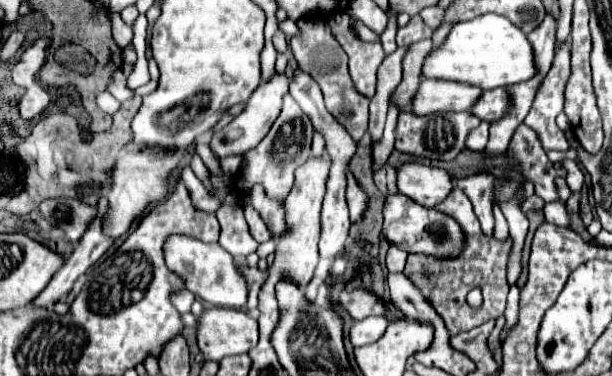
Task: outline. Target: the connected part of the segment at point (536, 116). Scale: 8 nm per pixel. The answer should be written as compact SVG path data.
M570 41L556 49L556 57L552 69L548 71L542 87L536 93L530 113L526 115L524 123L538 133L544 151L566 151L570 148L564 131L556 125L556 115L562 111L562 93L566 77L570 75Z

